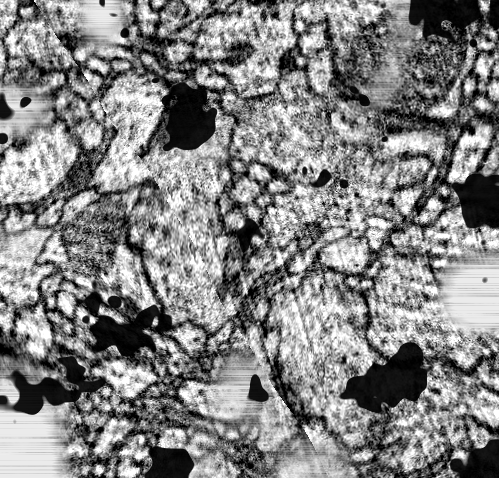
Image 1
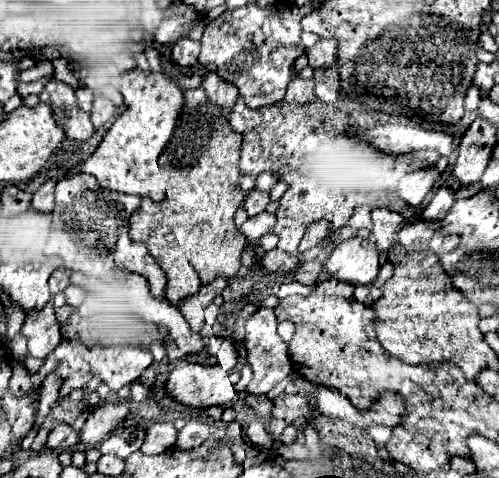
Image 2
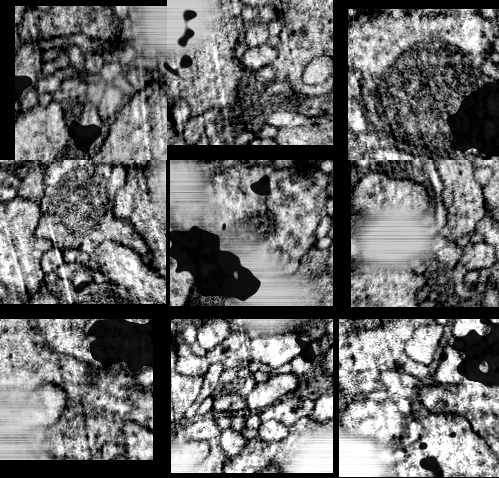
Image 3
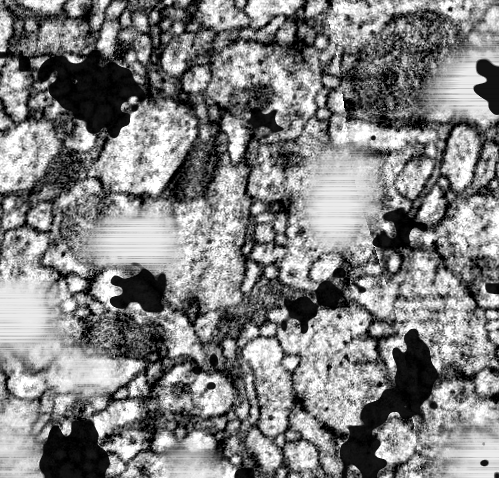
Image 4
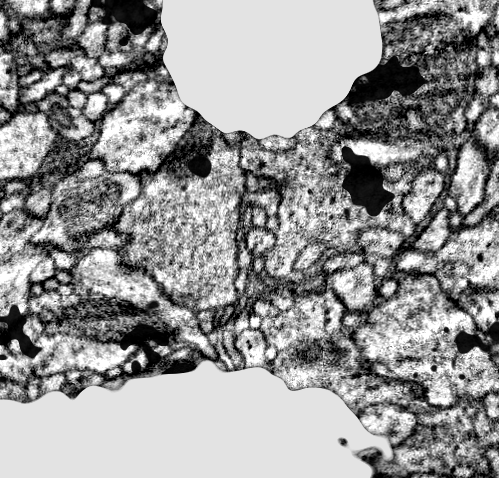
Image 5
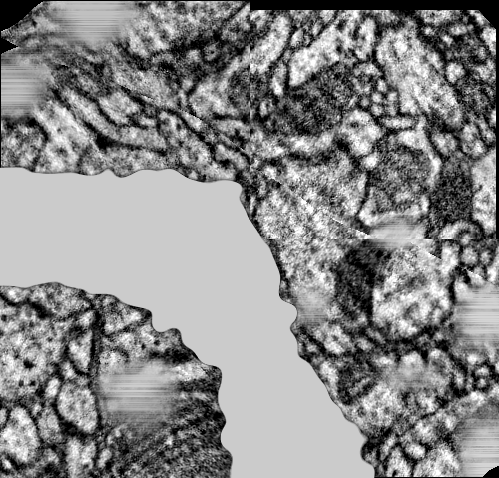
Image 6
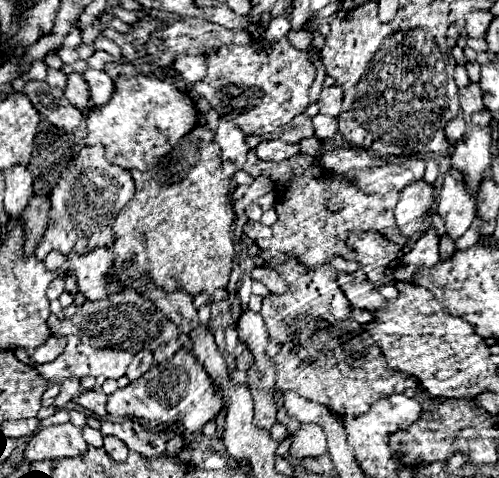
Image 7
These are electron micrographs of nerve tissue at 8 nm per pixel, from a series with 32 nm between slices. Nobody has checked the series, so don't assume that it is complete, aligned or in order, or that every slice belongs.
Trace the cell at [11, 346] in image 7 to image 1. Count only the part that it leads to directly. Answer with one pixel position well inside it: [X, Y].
[16, 276]

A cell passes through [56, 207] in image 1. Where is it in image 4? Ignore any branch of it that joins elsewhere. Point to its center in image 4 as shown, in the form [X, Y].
[40, 218]

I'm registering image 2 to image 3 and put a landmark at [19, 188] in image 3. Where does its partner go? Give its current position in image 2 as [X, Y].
[29, 203]

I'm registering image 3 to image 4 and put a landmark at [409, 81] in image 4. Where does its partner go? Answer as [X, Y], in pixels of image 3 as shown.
[432, 112]

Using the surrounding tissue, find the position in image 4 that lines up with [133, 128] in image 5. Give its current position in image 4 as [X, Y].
[135, 146]

